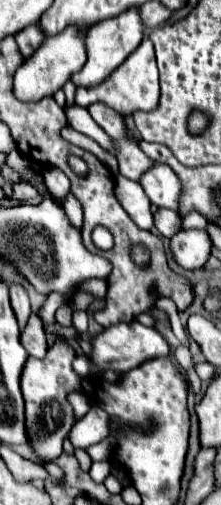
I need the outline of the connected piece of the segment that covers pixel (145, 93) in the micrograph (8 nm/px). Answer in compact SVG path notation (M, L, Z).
M145 37L141 45L129 55L129 59L125 59L125 63L121 63L121 67L105 83L97 87L89 87L89 89L79 87L75 103L81 107L89 107L101 101L111 105L121 115L131 115L135 109L151 111L153 107L157 107L157 95L159 95L159 75L157 75L155 51L153 51L153 43Z

